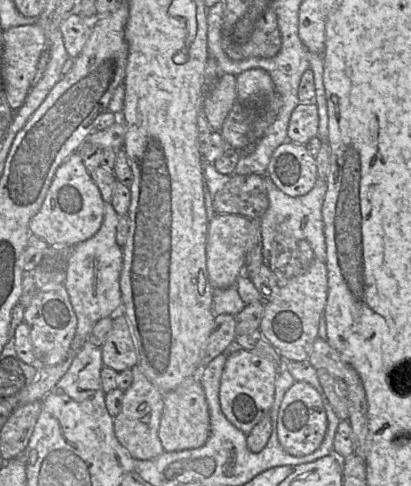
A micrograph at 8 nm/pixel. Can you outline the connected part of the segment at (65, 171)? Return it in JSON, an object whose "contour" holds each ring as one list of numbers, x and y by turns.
{"contour":[[77,151,57,169,40,211,29,222,29,229,31,234,48,245,74,247,99,231,104,218,104,206,100,190]]}

